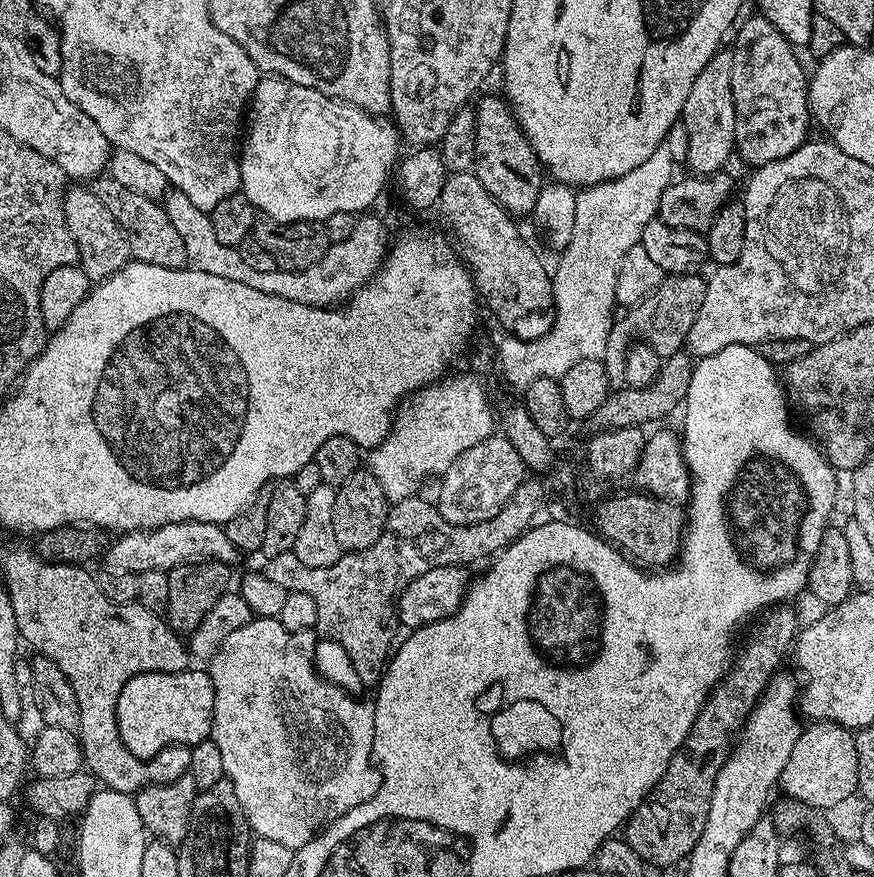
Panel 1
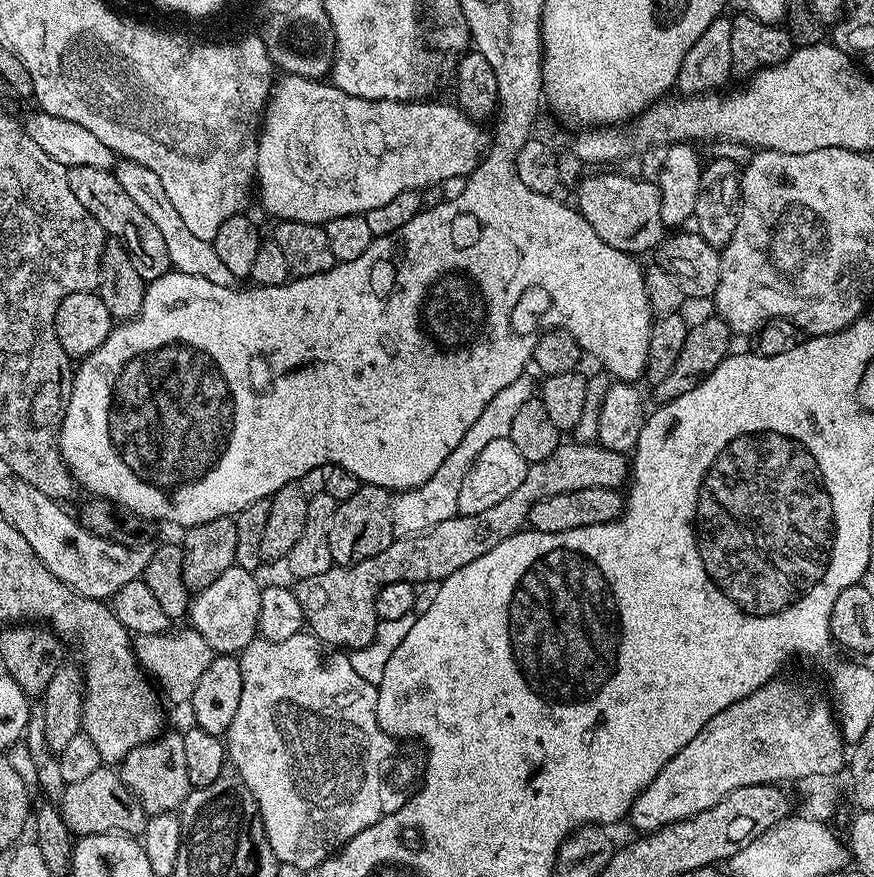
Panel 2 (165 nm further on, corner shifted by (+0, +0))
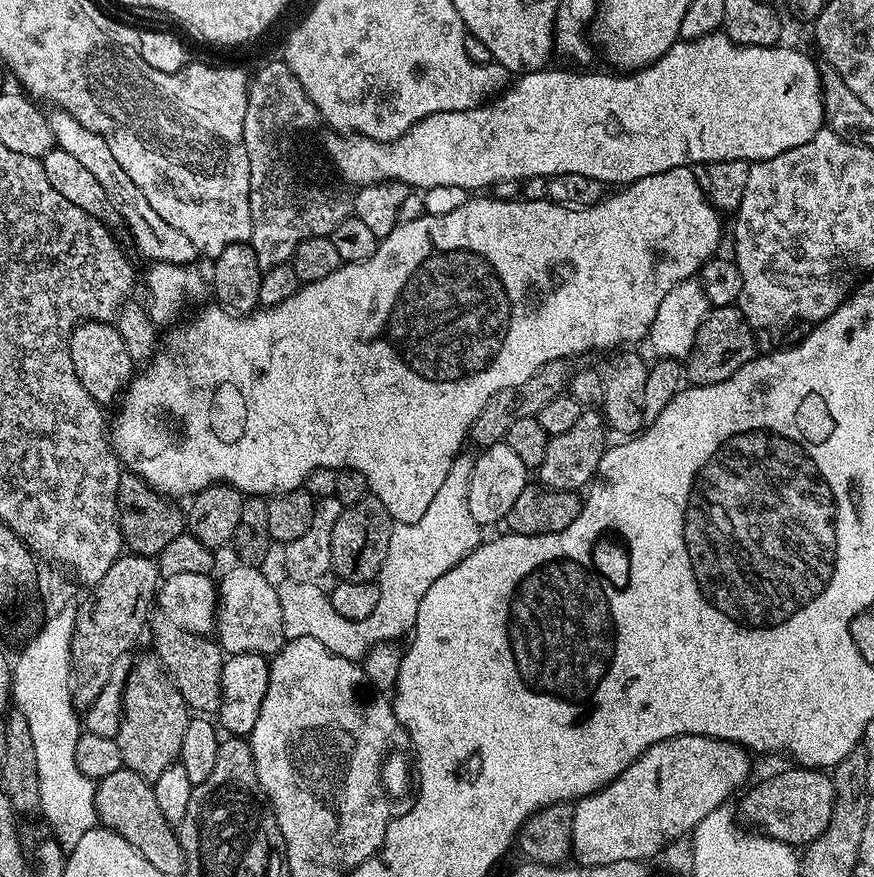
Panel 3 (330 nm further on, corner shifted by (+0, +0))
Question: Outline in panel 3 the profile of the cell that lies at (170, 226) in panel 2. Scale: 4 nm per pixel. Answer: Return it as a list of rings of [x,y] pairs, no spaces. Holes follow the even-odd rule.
[[[49,111],[47,118],[55,147],[66,150],[66,154],[71,154],[78,162],[82,162],[82,166],[86,166],[86,170],[90,170],[90,174],[94,174],[94,178],[98,178],[102,190],[106,190],[109,205],[115,211],[116,208],[120,211],[121,218],[128,223],[128,228],[132,231],[132,238],[136,242],[137,250],[148,259],[148,262],[192,264],[197,259],[198,253],[194,242],[190,242],[190,238],[186,238],[186,234],[174,230],[174,226],[170,226],[170,222],[162,222],[162,218],[158,218],[154,206],[150,206],[150,202],[146,202],[142,190],[138,190],[138,186],[134,186],[134,182],[130,182],[130,174],[126,174],[126,170],[122,170],[122,166],[118,166],[113,152],[110,151],[110,146],[106,146],[102,137],[86,130],[86,126],[82,126],[73,116],[65,112]]]

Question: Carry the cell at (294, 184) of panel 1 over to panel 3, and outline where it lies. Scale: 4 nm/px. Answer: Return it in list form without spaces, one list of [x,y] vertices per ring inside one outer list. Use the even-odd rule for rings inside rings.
[[[723,31],[711,32],[697,40],[686,40],[677,43],[673,51],[658,58],[649,68],[638,68],[627,74],[608,72],[588,72],[592,70],[576,70],[580,72],[563,72],[560,68],[545,66],[538,72],[525,72],[520,80],[491,102],[485,102],[478,108],[465,112],[439,112],[433,116],[422,118],[415,126],[397,140],[385,142],[371,140],[355,134],[332,134],[328,140],[328,156],[336,163],[340,176],[348,184],[363,186],[365,184],[380,184],[384,180],[402,180],[412,190],[427,190],[436,186],[458,186],[467,190],[488,190],[493,184],[503,180],[525,182],[531,176],[547,178],[558,174],[583,174],[585,178],[594,178],[606,186],[627,186],[642,178],[650,178],[650,174],[662,174],[666,170],[695,166],[706,162],[722,162],[723,160],[747,160],[755,162],[774,158],[786,150],[794,150],[794,146],[802,146],[802,142],[810,142],[814,134],[825,127],[824,122],[824,90],[820,82],[821,69],[804,52],[795,52],[785,46],[759,48],[758,46],[742,46],[736,44]]]

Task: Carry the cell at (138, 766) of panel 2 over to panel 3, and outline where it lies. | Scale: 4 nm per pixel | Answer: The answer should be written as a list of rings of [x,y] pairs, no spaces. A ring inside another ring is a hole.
[[[147,654],[137,664],[131,665],[128,681],[124,684],[124,711],[120,713],[120,729],[114,738],[124,759],[124,767],[145,778],[155,778],[166,766],[177,763],[182,746],[182,733],[190,719],[188,703],[182,698],[178,686],[168,677],[155,655]]]

